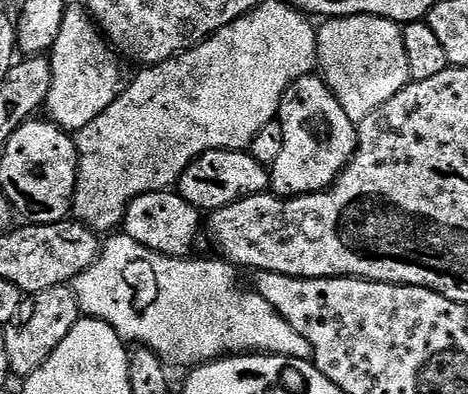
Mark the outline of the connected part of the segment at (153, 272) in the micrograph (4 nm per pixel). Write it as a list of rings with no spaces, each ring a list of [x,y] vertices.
[[[124,233],[110,234],[102,242],[101,252],[98,253],[97,260],[83,273],[79,273],[79,277],[73,280],[71,284],[75,297],[79,301],[79,309],[82,316],[90,319],[98,319],[99,321],[107,321],[107,325],[111,325],[111,329],[115,329],[115,333],[119,333],[119,337],[125,340],[126,344],[140,345],[146,347],[147,350],[155,352],[166,368],[169,369],[173,369],[173,367],[192,369],[200,367],[203,363],[211,363],[214,359],[220,359],[227,355],[244,355],[246,353],[268,353],[270,355],[291,357],[292,359],[312,360],[313,346],[311,345],[311,341],[307,341],[307,337],[303,337],[303,333],[299,333],[296,329],[291,329],[291,325],[287,325],[287,321],[283,321],[283,317],[279,317],[279,313],[275,313],[275,309],[271,309],[271,305],[267,305],[267,301],[263,301],[263,297],[258,291],[250,288],[248,291],[247,288],[241,287],[240,281],[237,280],[237,275],[239,275],[238,268],[234,267],[232,263],[226,263],[220,257],[212,257],[213,259],[209,260],[193,258],[160,255],[151,250],[150,247],[145,247],[139,241],[135,241],[129,235]]]

